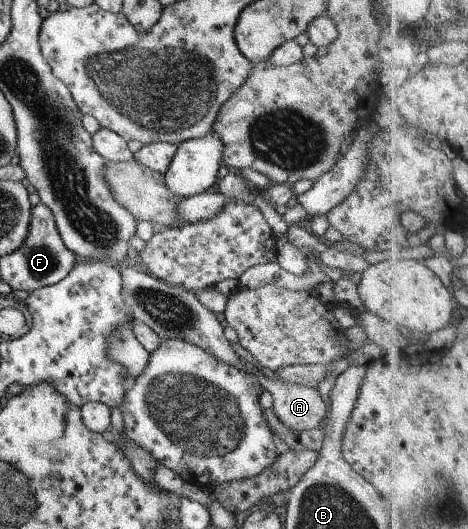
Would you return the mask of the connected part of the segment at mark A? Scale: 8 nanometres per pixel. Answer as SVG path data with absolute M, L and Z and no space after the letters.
M258 377L261 390L272 396L272 407L277 419L292 431L309 431L319 427L326 407L315 388L280 379Z

